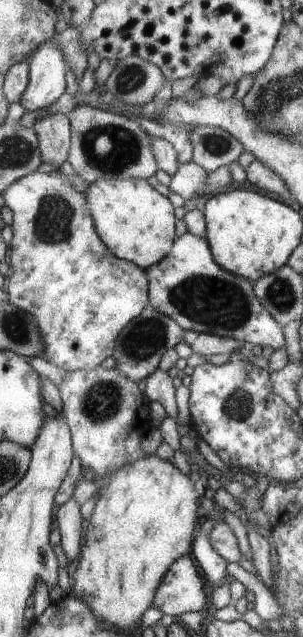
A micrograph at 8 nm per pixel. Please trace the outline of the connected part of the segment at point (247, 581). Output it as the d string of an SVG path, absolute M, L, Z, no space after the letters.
M229 564L229 574L235 576L236 581L241 582L247 590L251 591L255 596L255 602L253 604L253 610L256 612L258 617L262 618L263 621L277 620L281 618L281 610L277 599L274 597L272 592L267 588L267 584L257 578L257 574L251 574L239 566L239 564Z

